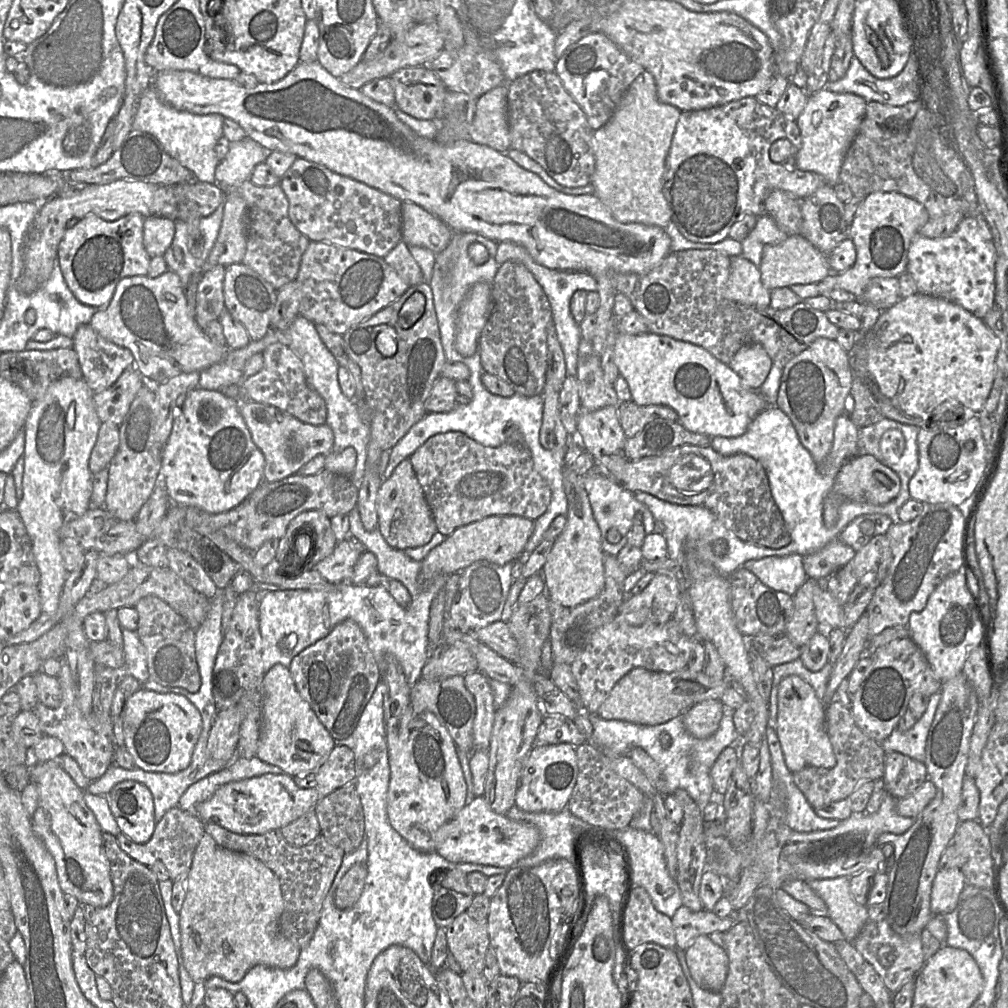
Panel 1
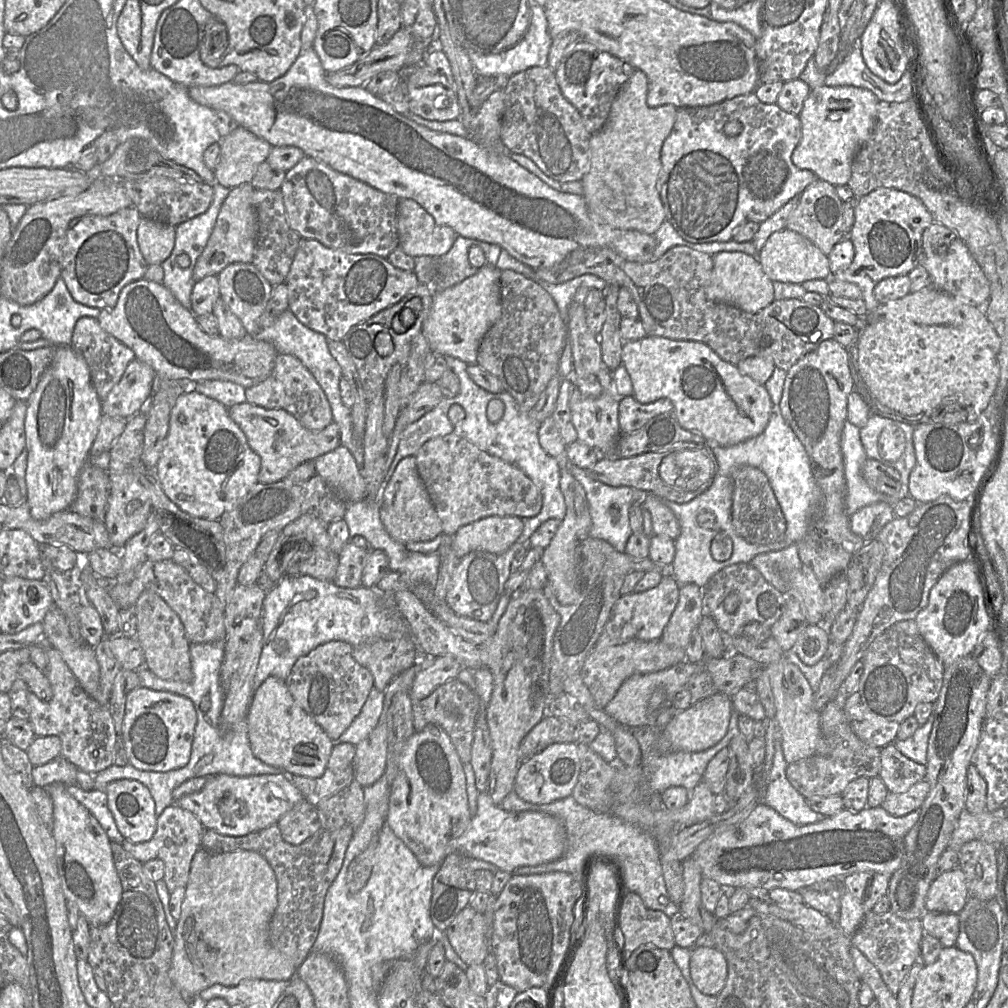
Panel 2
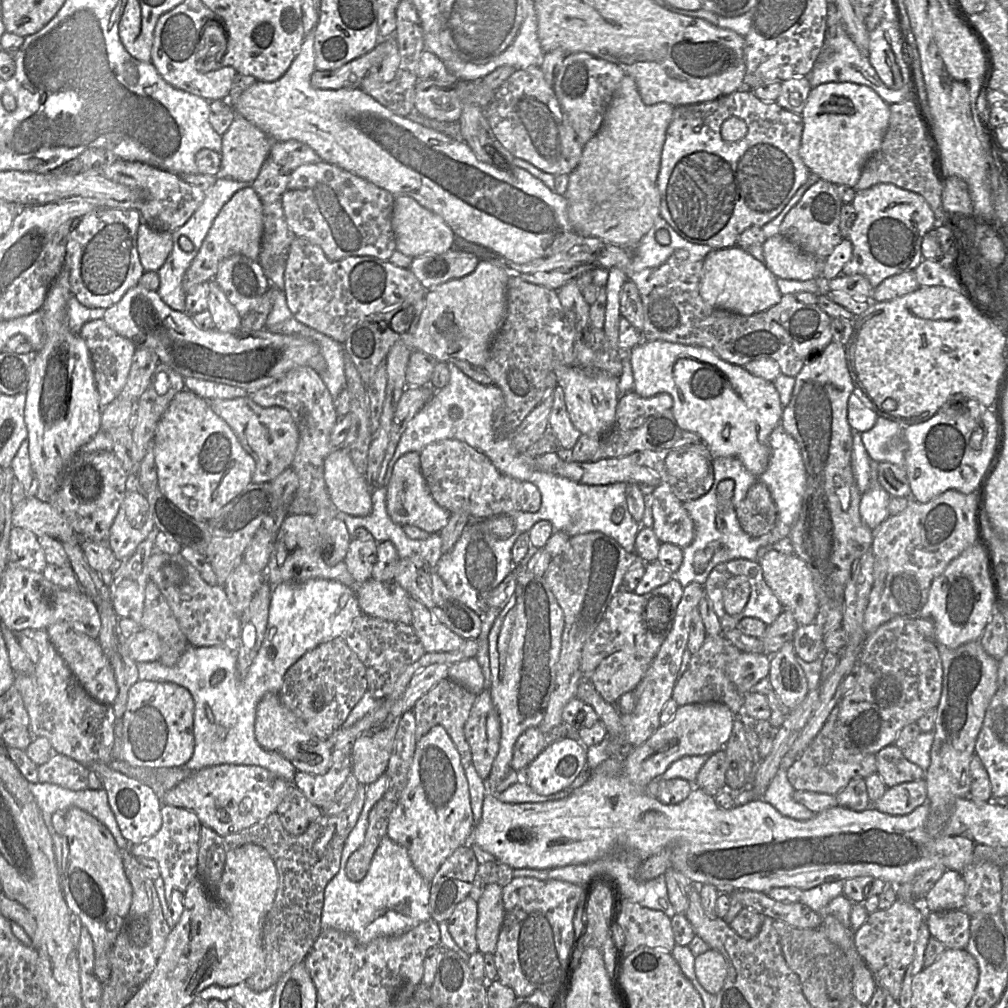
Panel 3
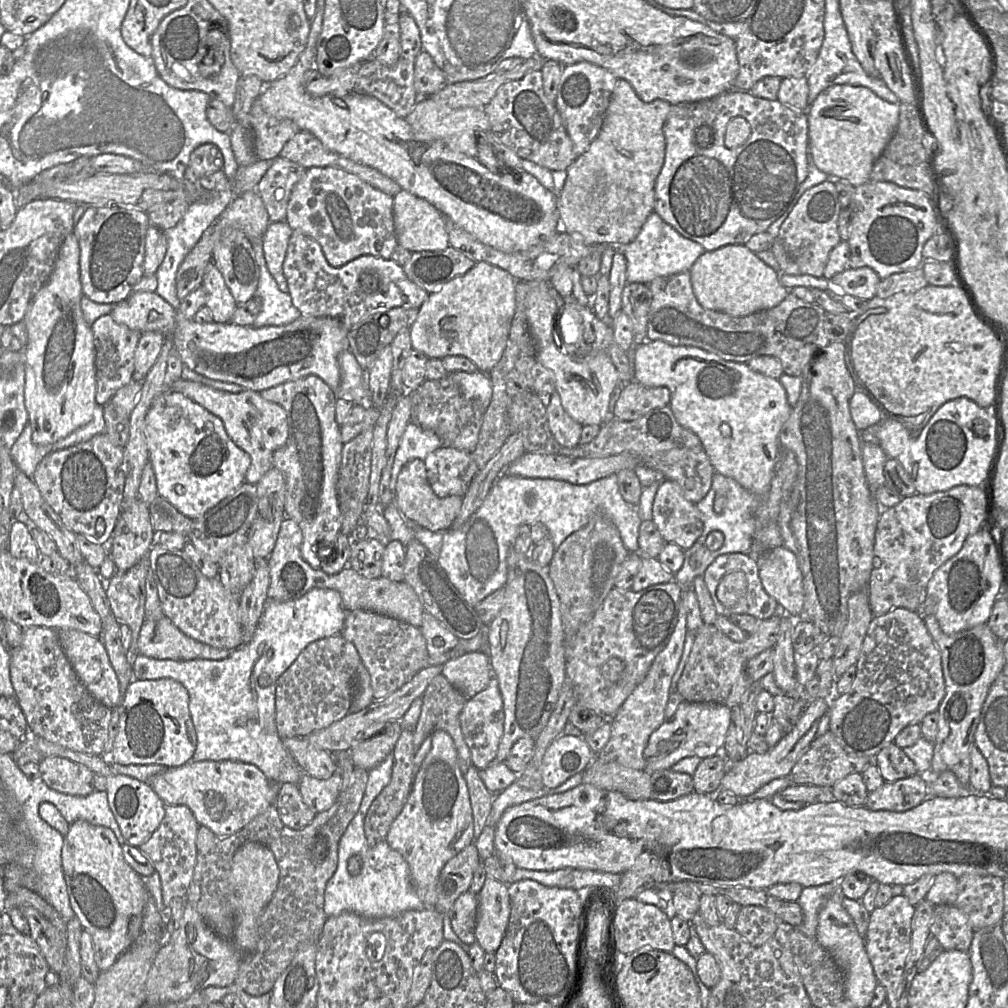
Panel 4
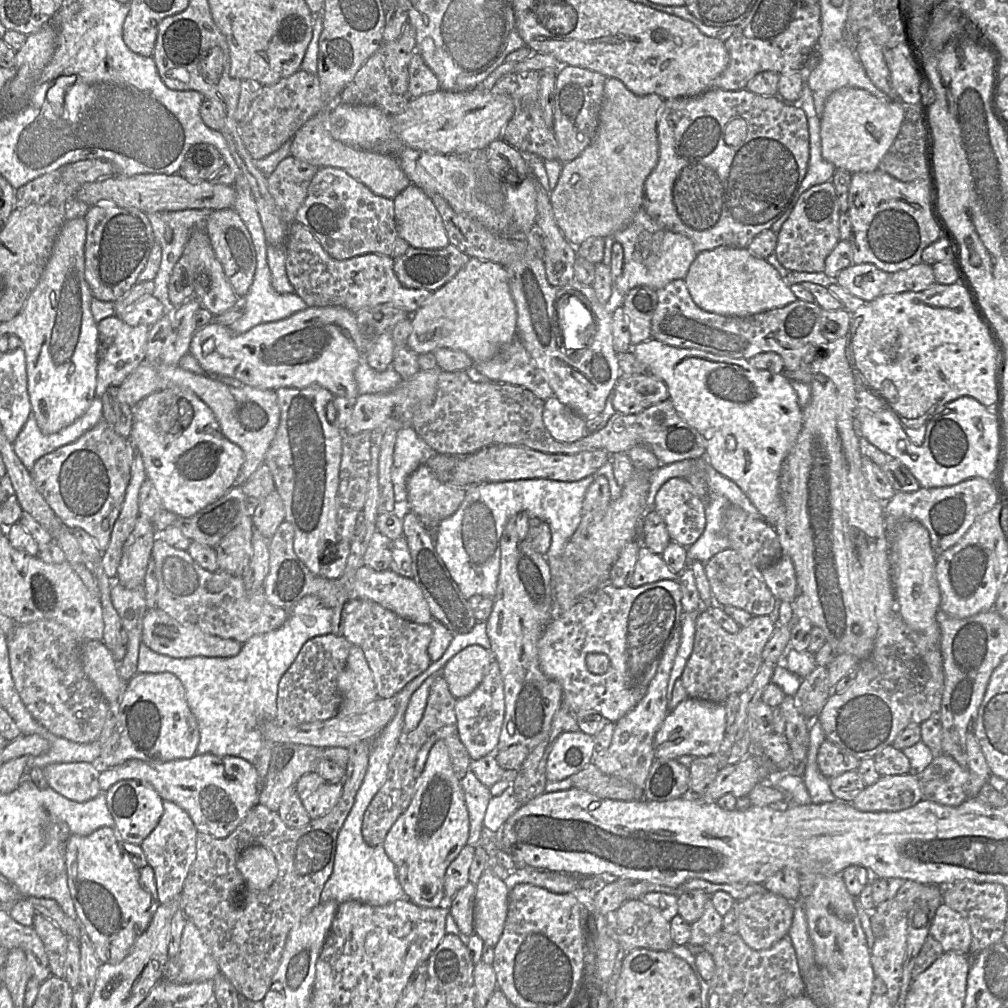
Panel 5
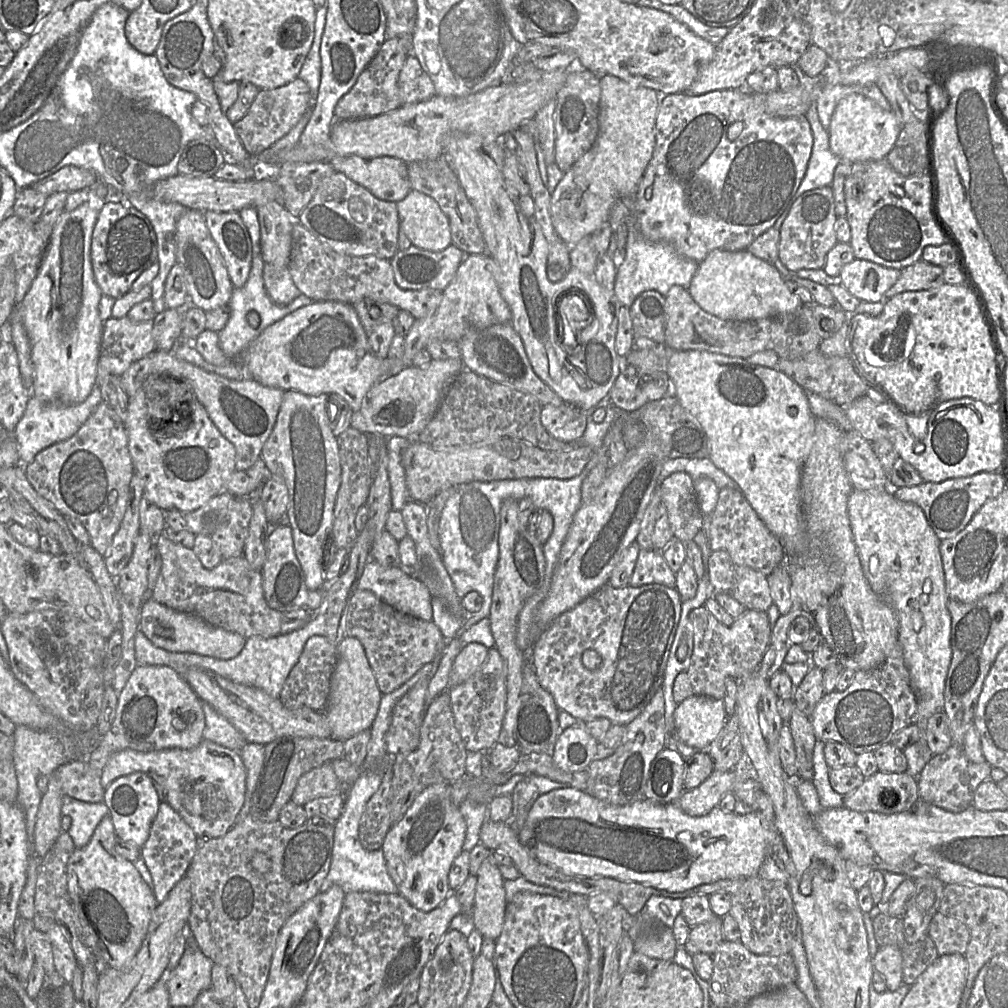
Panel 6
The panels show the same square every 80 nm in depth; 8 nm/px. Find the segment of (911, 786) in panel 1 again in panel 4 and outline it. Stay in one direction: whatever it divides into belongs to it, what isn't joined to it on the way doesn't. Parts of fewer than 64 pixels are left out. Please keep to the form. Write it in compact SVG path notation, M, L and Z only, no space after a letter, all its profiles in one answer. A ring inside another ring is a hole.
M893 742L876 754L874 763L884 782L895 782L918 774L913 761Z

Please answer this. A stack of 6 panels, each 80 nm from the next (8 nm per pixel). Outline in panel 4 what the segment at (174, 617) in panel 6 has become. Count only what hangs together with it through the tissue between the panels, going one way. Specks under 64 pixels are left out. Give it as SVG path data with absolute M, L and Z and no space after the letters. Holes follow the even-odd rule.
M167 617L144 621L136 651L149 658L172 660L223 660L231 653L230 650L215 648L186 636Z

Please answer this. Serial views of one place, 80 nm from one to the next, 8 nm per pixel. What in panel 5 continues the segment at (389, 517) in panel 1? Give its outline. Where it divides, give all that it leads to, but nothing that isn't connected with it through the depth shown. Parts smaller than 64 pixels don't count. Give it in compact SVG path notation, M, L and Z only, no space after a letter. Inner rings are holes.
M421 464L408 478L406 509L414 512L429 529L453 515L461 505L467 488L440 482Z

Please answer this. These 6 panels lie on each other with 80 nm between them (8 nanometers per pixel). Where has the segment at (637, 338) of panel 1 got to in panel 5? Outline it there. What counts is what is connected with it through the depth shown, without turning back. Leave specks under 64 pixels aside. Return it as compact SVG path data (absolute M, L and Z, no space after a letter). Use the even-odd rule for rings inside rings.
M650 339L635 345L633 348L633 353L645 366L647 373L661 379L666 384L669 392L669 399L672 401L677 414L688 425L695 428L702 435L705 440L706 459L712 465L712 467L722 476L733 481L747 496L753 506L761 514L763 519L769 525L774 527L778 519L781 517L782 512L782 500L779 489L782 462L795 445L797 437L802 428L802 408L798 404L797 394L791 386L790 381L783 375L783 373L774 374L767 370L754 368L749 364L748 360L720 357L696 349L676 348L655 339Z

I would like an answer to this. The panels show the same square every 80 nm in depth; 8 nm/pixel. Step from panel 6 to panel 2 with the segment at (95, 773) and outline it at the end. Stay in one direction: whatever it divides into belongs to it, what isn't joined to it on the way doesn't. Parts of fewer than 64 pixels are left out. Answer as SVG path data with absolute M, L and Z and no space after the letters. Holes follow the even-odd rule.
M59 756L46 764L33 766L33 783L41 788L54 783L76 785L78 770L73 763Z

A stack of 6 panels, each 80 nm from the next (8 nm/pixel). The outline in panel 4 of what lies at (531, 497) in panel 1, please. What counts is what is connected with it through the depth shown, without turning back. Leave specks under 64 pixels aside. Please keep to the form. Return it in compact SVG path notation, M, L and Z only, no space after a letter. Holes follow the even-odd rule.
M442 445L430 452L423 462L429 484L438 497L464 496L469 484L465 474L471 462L470 453Z

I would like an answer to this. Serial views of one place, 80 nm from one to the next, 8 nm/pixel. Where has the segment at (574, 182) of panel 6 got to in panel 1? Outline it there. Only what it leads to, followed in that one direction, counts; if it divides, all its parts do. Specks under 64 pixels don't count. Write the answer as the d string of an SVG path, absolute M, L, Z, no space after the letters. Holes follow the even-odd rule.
M644 71L622 96L609 121L593 133L594 195L621 223L666 228L671 210L663 195L665 160L681 111L659 101L653 75Z

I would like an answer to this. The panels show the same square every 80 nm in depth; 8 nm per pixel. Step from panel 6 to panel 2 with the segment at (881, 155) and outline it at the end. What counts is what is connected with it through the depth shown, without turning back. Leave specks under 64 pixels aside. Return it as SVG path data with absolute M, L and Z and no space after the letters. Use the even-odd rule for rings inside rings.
M823 85L811 89L798 116L802 136L793 151L793 163L800 169L812 171L817 179L833 186L848 184L853 159L876 123L878 102L870 90L854 86Z

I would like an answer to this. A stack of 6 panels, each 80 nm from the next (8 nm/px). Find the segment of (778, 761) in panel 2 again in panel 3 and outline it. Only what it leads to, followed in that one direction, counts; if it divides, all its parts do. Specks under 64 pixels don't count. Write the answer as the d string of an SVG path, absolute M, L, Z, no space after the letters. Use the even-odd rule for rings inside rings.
M780 767L765 789L762 799L782 815L796 820L811 819L815 813L794 799L794 788L789 783L786 769Z

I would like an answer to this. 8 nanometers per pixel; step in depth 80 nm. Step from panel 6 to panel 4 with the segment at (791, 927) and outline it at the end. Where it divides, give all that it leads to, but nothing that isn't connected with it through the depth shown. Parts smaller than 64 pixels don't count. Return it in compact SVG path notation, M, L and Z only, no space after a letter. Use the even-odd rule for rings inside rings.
M742 906L734 929L751 945L761 946L777 931L781 923L768 909Z

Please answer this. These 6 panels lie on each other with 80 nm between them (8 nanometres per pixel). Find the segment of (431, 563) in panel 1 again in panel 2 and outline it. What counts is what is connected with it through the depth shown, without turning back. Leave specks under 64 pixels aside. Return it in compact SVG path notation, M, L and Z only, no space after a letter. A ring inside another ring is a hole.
M488 516L463 525L452 535L452 548L461 559L472 551L500 554L511 547L523 531L518 516Z

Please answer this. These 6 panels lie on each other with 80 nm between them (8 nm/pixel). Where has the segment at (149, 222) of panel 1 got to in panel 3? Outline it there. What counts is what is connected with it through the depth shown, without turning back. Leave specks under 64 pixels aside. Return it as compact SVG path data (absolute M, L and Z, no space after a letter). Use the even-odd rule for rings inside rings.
M142 221L137 231L137 249L144 271L158 271L172 251L172 232L158 231Z

